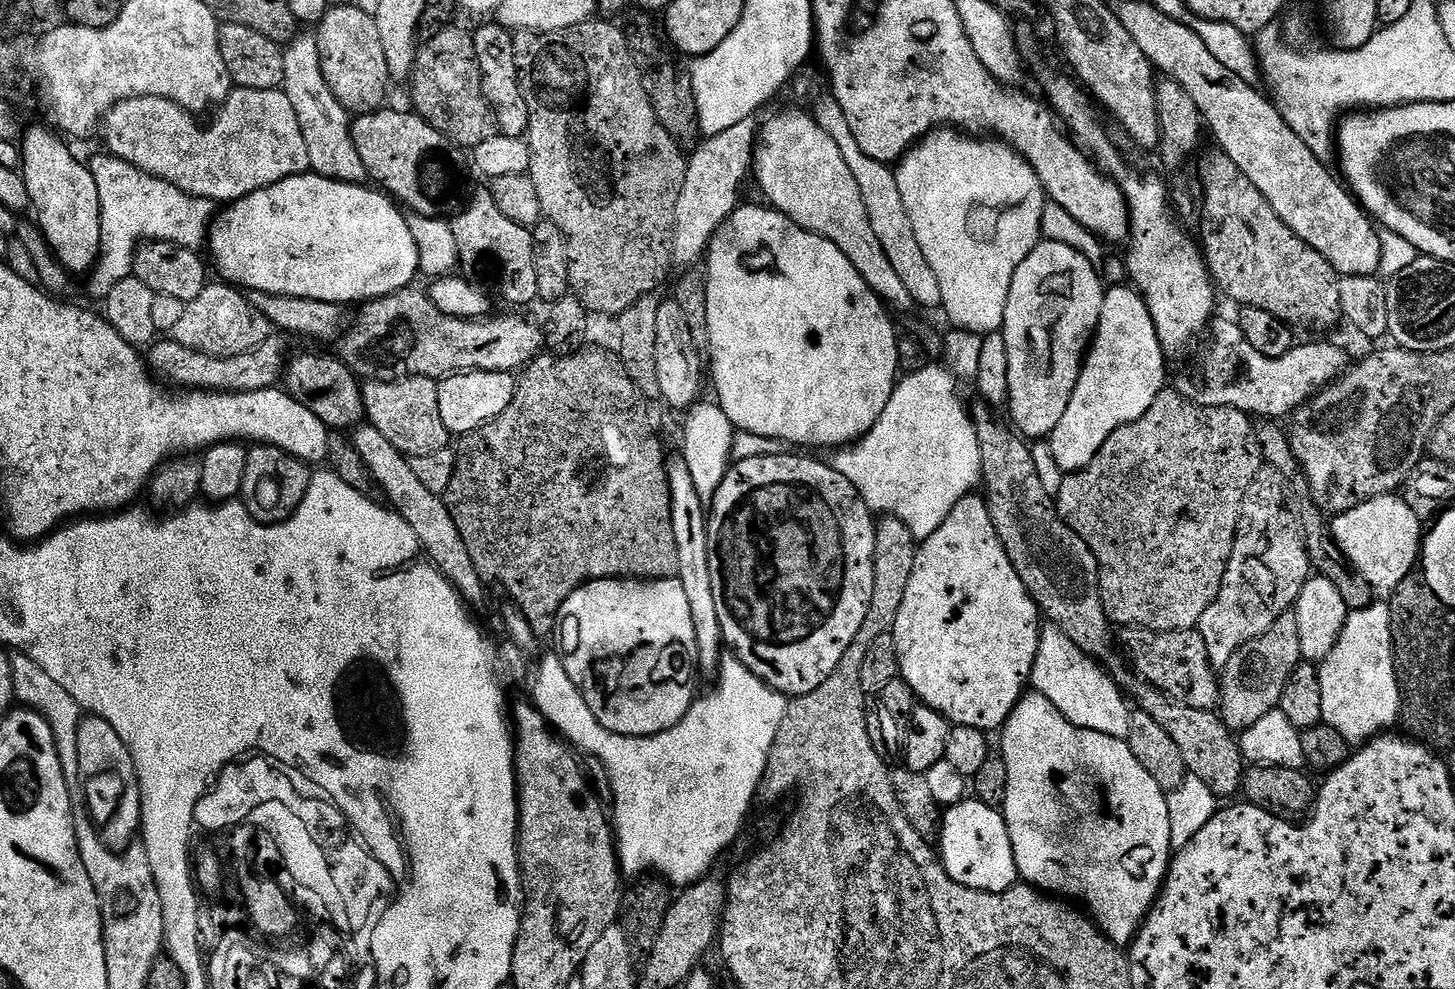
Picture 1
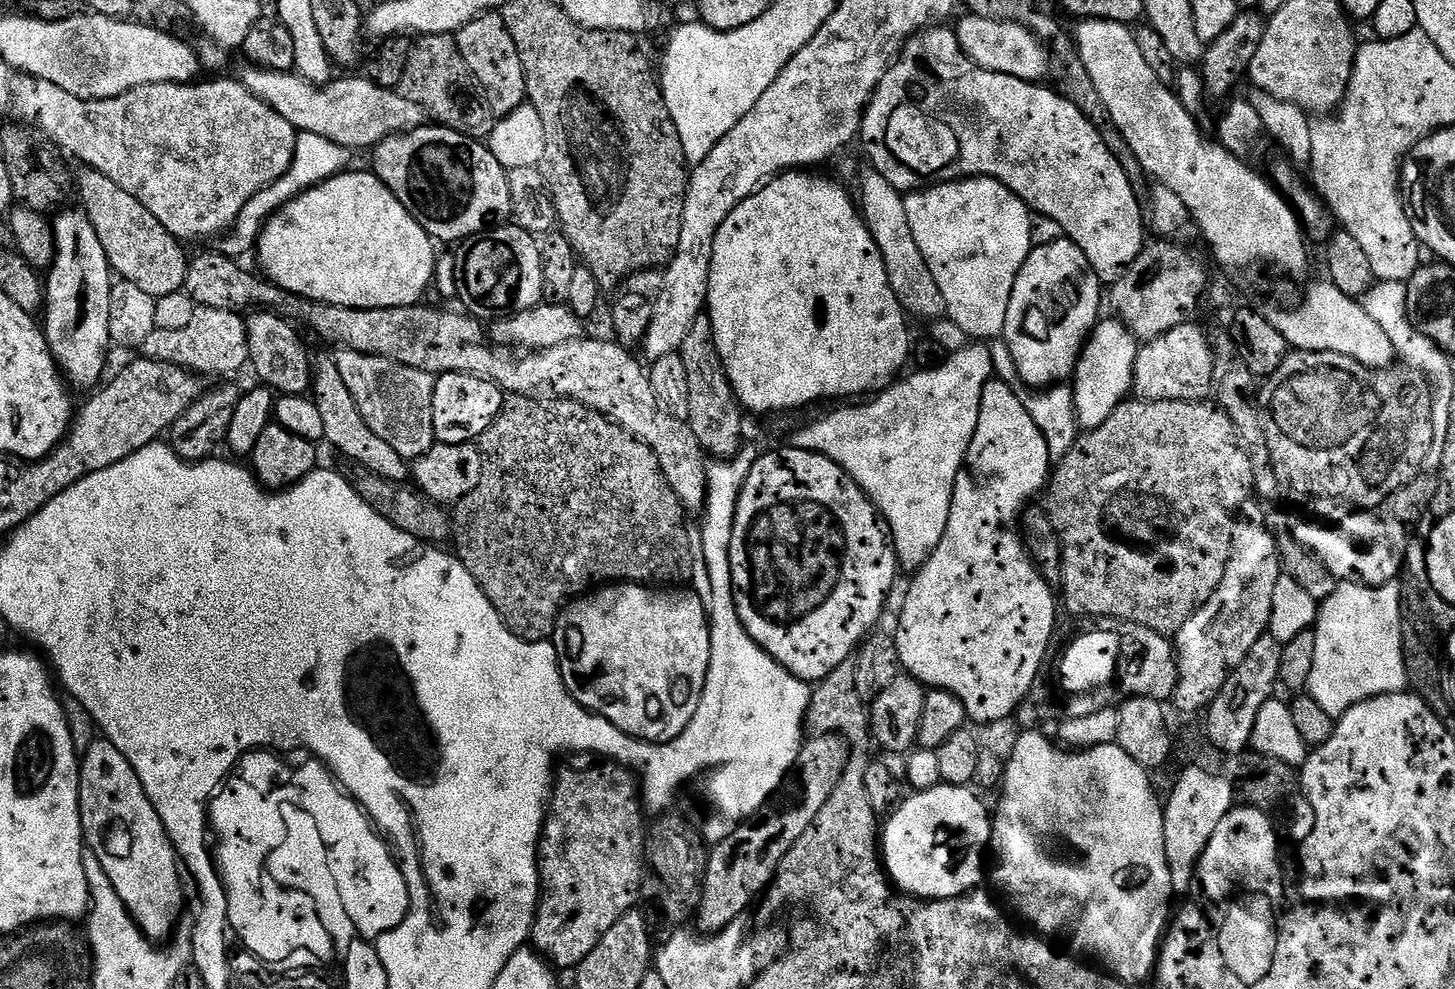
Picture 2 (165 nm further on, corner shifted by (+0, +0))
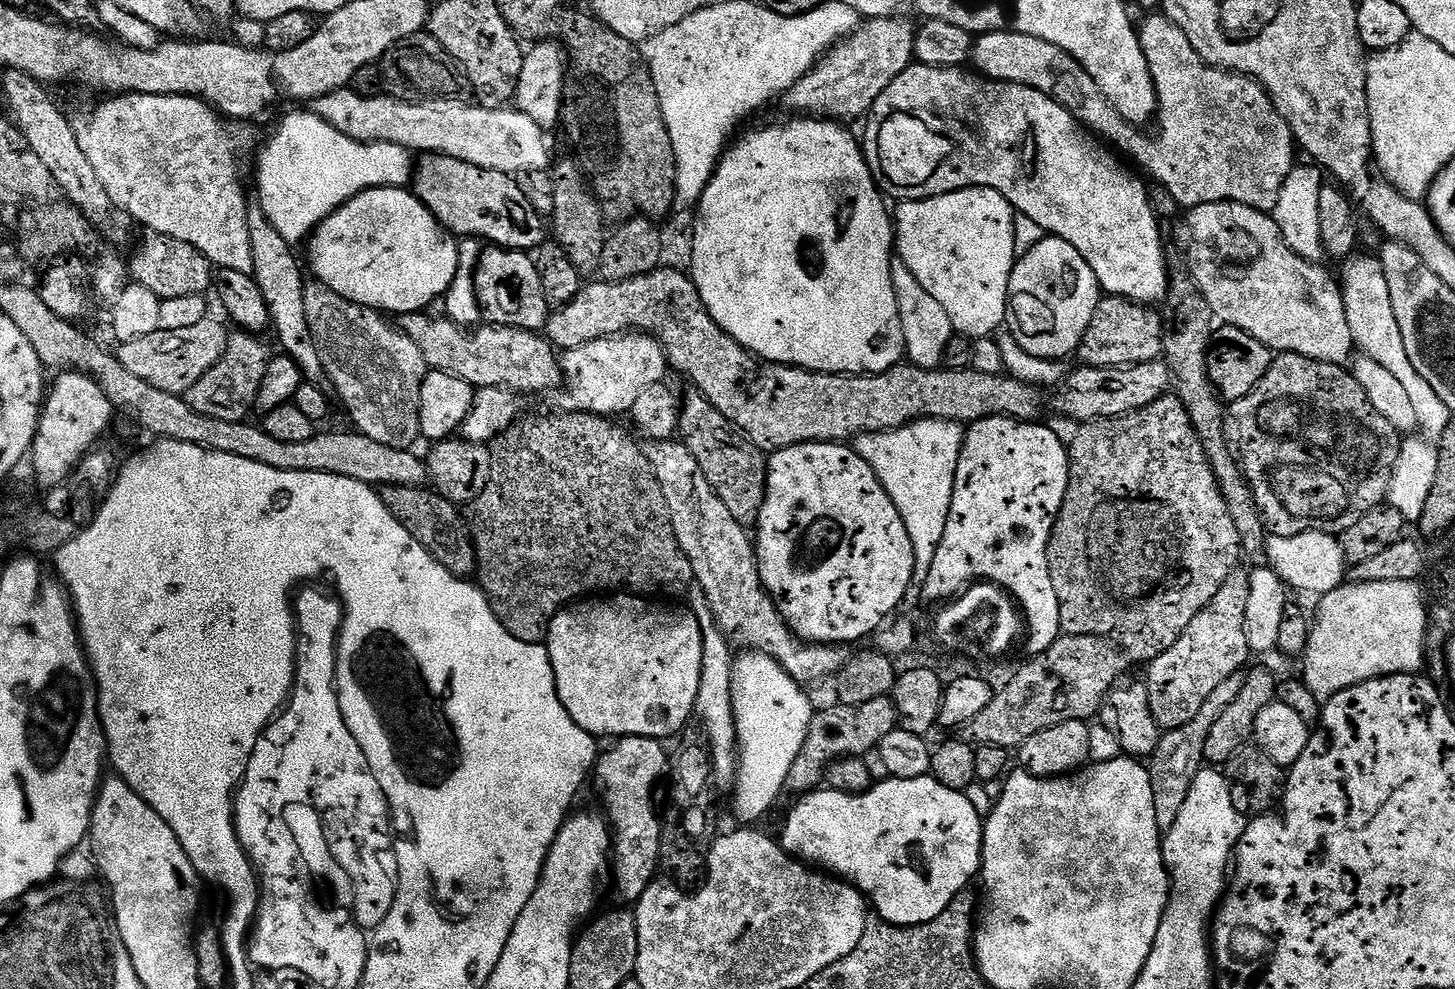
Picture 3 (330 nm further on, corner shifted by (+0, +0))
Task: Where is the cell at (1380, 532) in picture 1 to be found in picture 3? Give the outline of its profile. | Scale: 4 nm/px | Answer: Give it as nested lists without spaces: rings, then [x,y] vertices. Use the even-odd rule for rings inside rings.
[[[1300,530],[1290,536],[1269,535],[1267,541],[1268,567],[1273,568],[1279,574],[1289,589],[1297,588],[1300,592],[1323,594],[1333,592],[1345,583],[1344,548],[1333,533]]]

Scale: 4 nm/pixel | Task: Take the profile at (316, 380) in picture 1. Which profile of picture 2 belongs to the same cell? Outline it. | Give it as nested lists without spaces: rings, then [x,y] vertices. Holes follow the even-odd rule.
[[[256,310],[247,317],[248,358],[261,385],[280,396],[302,396],[312,387],[313,357],[308,357],[304,340],[285,317],[271,310]]]

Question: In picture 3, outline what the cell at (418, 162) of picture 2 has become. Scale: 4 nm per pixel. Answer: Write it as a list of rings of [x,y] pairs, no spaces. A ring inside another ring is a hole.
[[[434,152],[421,155],[415,161],[410,188],[416,193],[416,197],[432,211],[434,218],[438,218],[441,226],[457,238],[477,237],[498,248],[517,250],[535,250],[545,243],[545,217],[537,214],[534,206],[530,206],[526,194],[522,194],[518,186],[515,175],[470,166],[470,162],[462,162],[458,158],[450,158]]]

